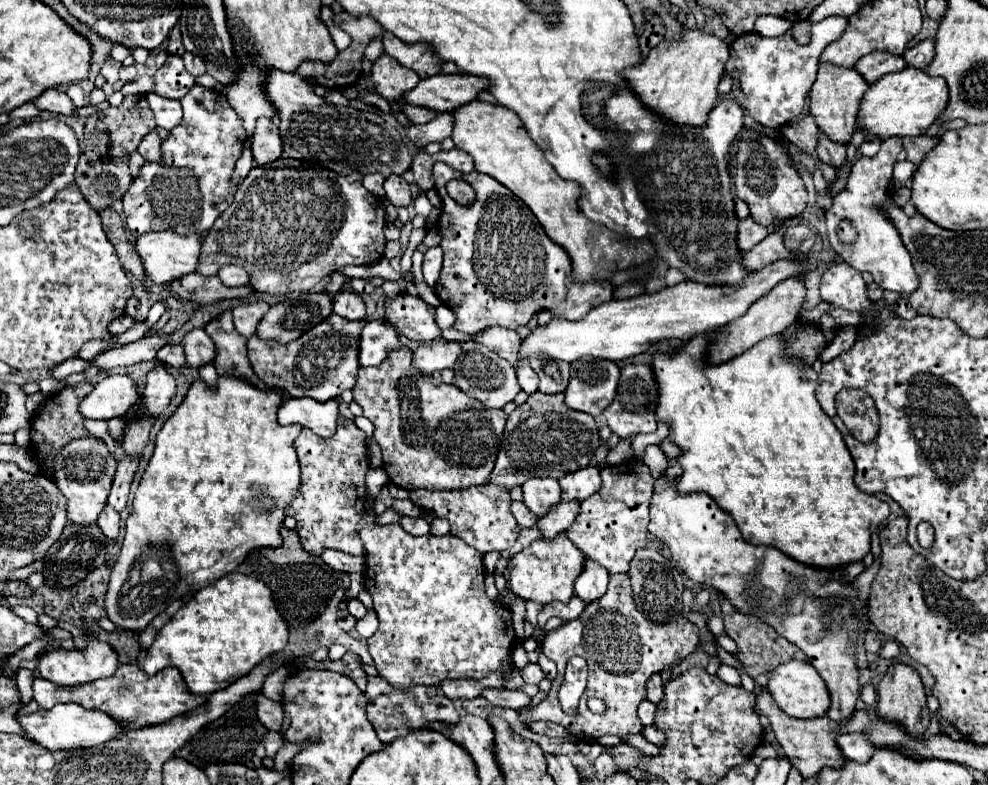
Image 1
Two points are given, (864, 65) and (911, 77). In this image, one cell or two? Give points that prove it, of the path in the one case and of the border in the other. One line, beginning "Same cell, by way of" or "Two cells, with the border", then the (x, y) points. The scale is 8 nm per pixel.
Two cells, with the border (869, 85), (876, 82), (876, 80), (883, 78), (884, 76), (886, 76), (886, 74), (901, 72), (902, 70), (904, 70), (904, 68), (907, 67)

